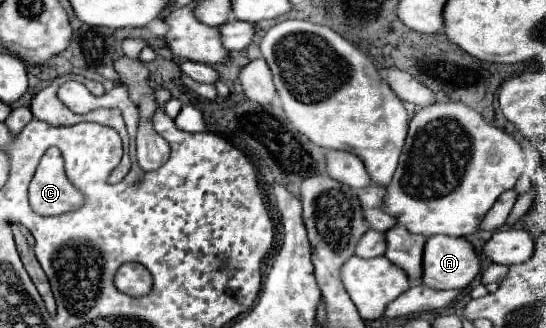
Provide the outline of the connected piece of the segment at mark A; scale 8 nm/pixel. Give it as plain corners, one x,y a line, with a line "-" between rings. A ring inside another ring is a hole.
430,236
424,246
422,256
422,278
420,282
434,290
464,290
480,272
480,258
474,252
474,246
464,238
452,236

